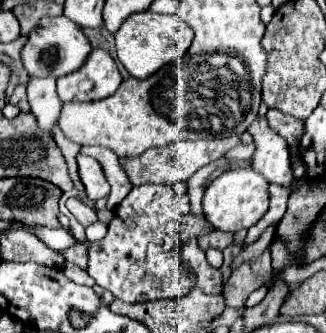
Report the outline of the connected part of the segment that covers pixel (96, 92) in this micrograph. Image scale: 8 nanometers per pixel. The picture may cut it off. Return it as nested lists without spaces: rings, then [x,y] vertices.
[[[94,49],[78,71],[68,73],[58,79],[58,95],[64,103],[66,101],[98,101],[98,99],[106,99],[114,95],[120,83],[122,83],[122,75],[118,71],[116,61],[110,57],[110,53],[104,49]]]

